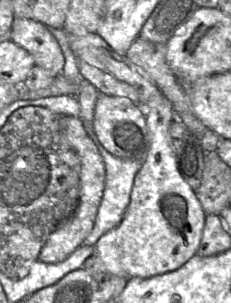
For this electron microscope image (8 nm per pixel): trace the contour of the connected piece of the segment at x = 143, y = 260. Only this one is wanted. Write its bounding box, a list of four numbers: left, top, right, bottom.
[94,93,207,279]

